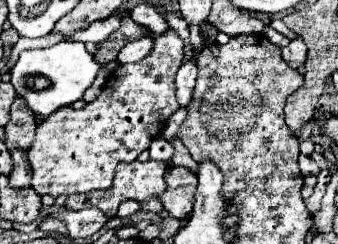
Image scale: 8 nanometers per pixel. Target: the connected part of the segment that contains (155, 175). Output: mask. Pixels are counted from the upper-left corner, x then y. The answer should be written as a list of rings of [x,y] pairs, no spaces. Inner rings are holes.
[[[149,159],[145,163],[141,161],[131,161],[131,163],[121,163],[117,165],[117,171],[115,171],[115,185],[107,191],[93,191],[93,193],[75,193],[75,195],[69,195],[67,201],[65,201],[65,207],[67,209],[85,209],[85,207],[97,207],[101,209],[109,219],[113,219],[117,215],[117,207],[121,201],[127,201],[127,199],[135,199],[135,201],[145,201],[149,197],[157,197],[159,193],[165,191],[165,181],[163,181],[163,173],[167,169],[167,163],[163,161],[155,161],[155,159]]]

